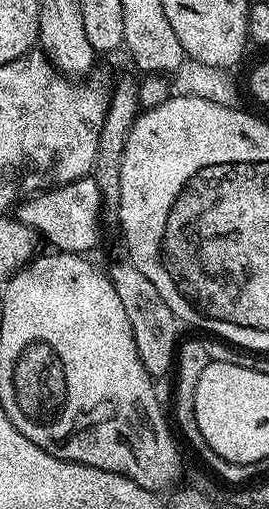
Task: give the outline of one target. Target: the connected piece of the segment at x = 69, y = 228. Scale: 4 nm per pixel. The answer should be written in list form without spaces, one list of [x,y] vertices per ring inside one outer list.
[[[87,176],[76,180],[75,182],[64,182],[60,186],[55,186],[48,190],[29,195],[17,203],[16,217],[18,221],[24,225],[34,229],[35,234],[46,238],[51,242],[55,251],[64,254],[80,254],[85,255],[86,250],[90,250],[98,242],[98,237],[102,234],[102,221],[104,215],[102,213],[102,197],[100,196],[100,188],[96,188],[96,180],[92,176]]]

